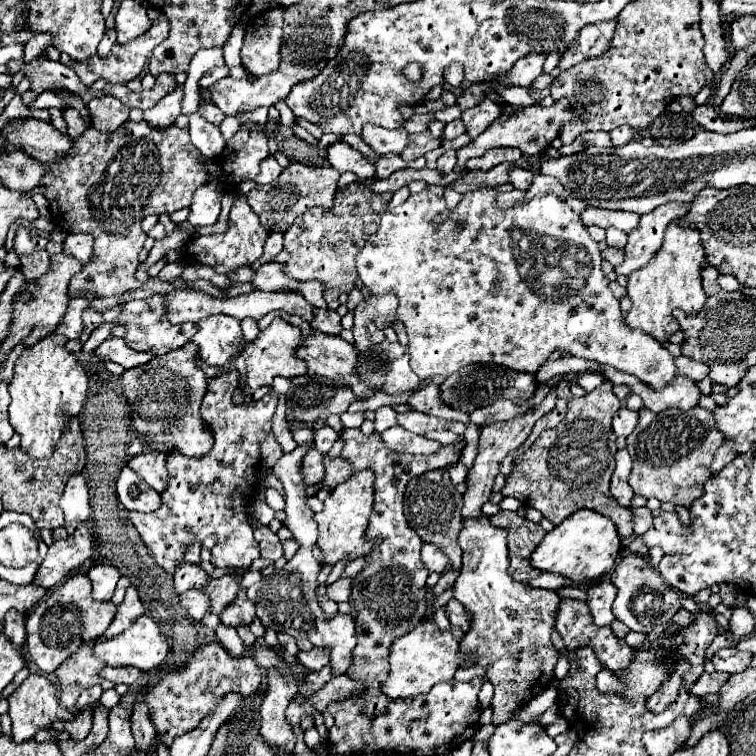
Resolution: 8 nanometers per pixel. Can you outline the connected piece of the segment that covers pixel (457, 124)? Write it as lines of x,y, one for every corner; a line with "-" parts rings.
456,119
456,121
450,121
446,123
446,129
444,129
444,139
456,139
458,135
462,135
466,131
462,119

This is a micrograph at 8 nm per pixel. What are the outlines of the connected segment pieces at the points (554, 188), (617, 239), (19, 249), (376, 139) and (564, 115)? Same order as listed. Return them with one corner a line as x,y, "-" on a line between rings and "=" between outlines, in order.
534,173
532,185
528,187
526,197
520,201
520,205
522,205
522,203
528,203
528,201
534,199
536,195
546,195
546,193
552,193
552,195
556,195
556,197
560,197
560,199
568,199
568,197
570,197
570,191
566,191
566,189
558,183
558,179
554,179
554,177
544,177
544,175
540,175
540,173
=
614,227
606,229
606,243
608,243
610,247
624,249
624,245
626,245
626,239
628,239
628,235
626,235
624,231
618,231
618,229
614,229
=
24,227
18,229
16,239
14,239
14,251
16,251
16,255
30,255
34,251
34,245
30,241
28,229
24,229
=
368,123
362,129
362,141
366,145
370,145
378,155
400,153
408,143
408,133
402,127
398,127
398,129
382,129
382,127
374,127
374,125
=
560,99
558,103
554,103
550,107
530,105
530,107
524,107
520,111
514,111
514,113
502,113
484,133
480,133
466,147
456,151
458,161
454,165
454,171
458,171
458,175
464,175
468,171
466,169
466,161
468,159
482,157
488,149
496,149
496,147
516,147
524,155
538,155
538,153
542,153
550,145
550,141
554,141
558,137
560,127
564,123
568,123
568,121
574,121
574,119
578,119
578,117
568,111
568,101
566,99

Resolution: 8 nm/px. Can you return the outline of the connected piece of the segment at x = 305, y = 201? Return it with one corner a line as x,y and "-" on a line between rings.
292,163
282,171
282,175
270,185
257,185
248,193
250,207
258,213
262,225
272,231
286,231
296,217
306,213
310,207
332,207
332,199
336,193
340,173
332,167
306,167
302,163

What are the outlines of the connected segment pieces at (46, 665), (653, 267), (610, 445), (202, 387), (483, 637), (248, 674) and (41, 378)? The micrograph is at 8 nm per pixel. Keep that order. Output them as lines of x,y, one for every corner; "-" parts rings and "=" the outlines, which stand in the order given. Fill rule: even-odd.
86,575
70,577
60,589
52,591
42,603
32,607
26,615
26,645
30,659
44,671
52,673
64,663
80,645
98,639
116,615
112,601
94,601
92,583
=
674,219
664,233
664,243
660,251
644,265
628,277
628,297
632,299
632,309
626,315
626,325
632,329
644,329
644,333
654,339
666,343
668,337
678,331
678,321
672,317
674,309
682,309
686,313
702,311
706,303
706,295
702,289
702,259
704,247
700,241
700,233
696,227
682,227
680,219
=
604,381
592,393
568,401
568,413
554,429
542,431
540,437
514,459
516,467
506,477
502,487
504,497
516,497
526,507
538,509
548,521
560,525
578,509
592,509
616,525
620,537
632,535
632,513
620,507
614,499
606,499
610,487
606,479
614,473
616,435
612,431
612,417
620,409
620,399
612,393
612,383
=
194,343
170,351
166,355
154,357
142,367
126,369
120,379
126,403
132,407
132,429
146,437
152,451
170,453
178,451
186,457
202,457
214,445
210,427
200,415
200,403
206,393
206,377
202,369
194,365
198,349
=
482,515
482,519
466,519
458,535
458,543
462,547
462,567
452,591
454,599
458,599
472,613
472,627
460,641
462,655
466,655
468,665
482,665
488,671
488,679
494,685
492,723
500,725
510,719
510,713
518,711
532,697
542,693
542,685
550,685
554,679
554,667
560,655
550,641
550,633
554,629
554,611
558,611
560,597
556,591
532,589
524,583
516,583
508,575
506,529
494,527
488,515
=
206,643
182,667
170,669
152,689
148,689
144,703
152,713
150,717
162,743
170,747
176,737
198,727
206,713
212,711
226,693
238,691
242,695
252,695
260,685
262,667
258,667
250,655
232,657
220,643
=
50,333
34,347
22,351
14,365
14,377
8,385
12,401
8,407
10,423
22,437
22,449
34,459
46,459
52,455
62,431
66,429
64,411
78,415
88,393
88,375
82,371
76,357
66,349
66,335

